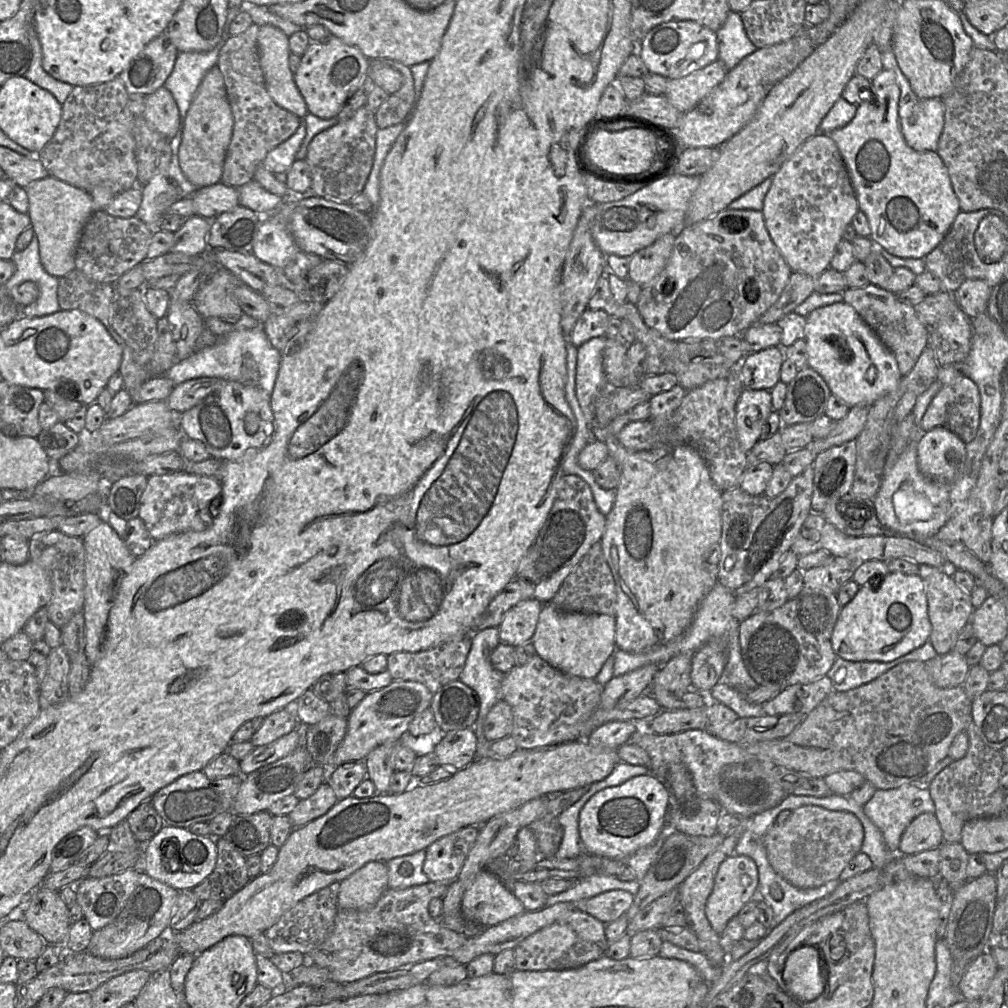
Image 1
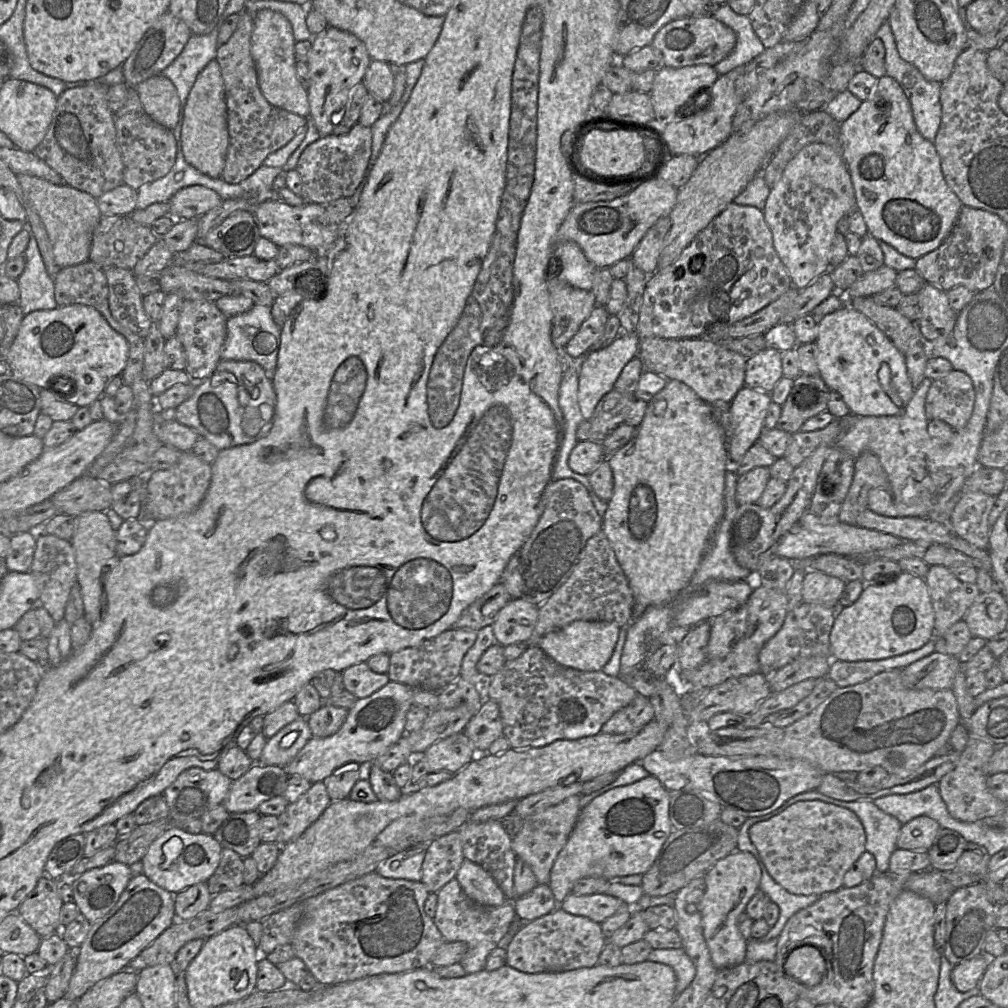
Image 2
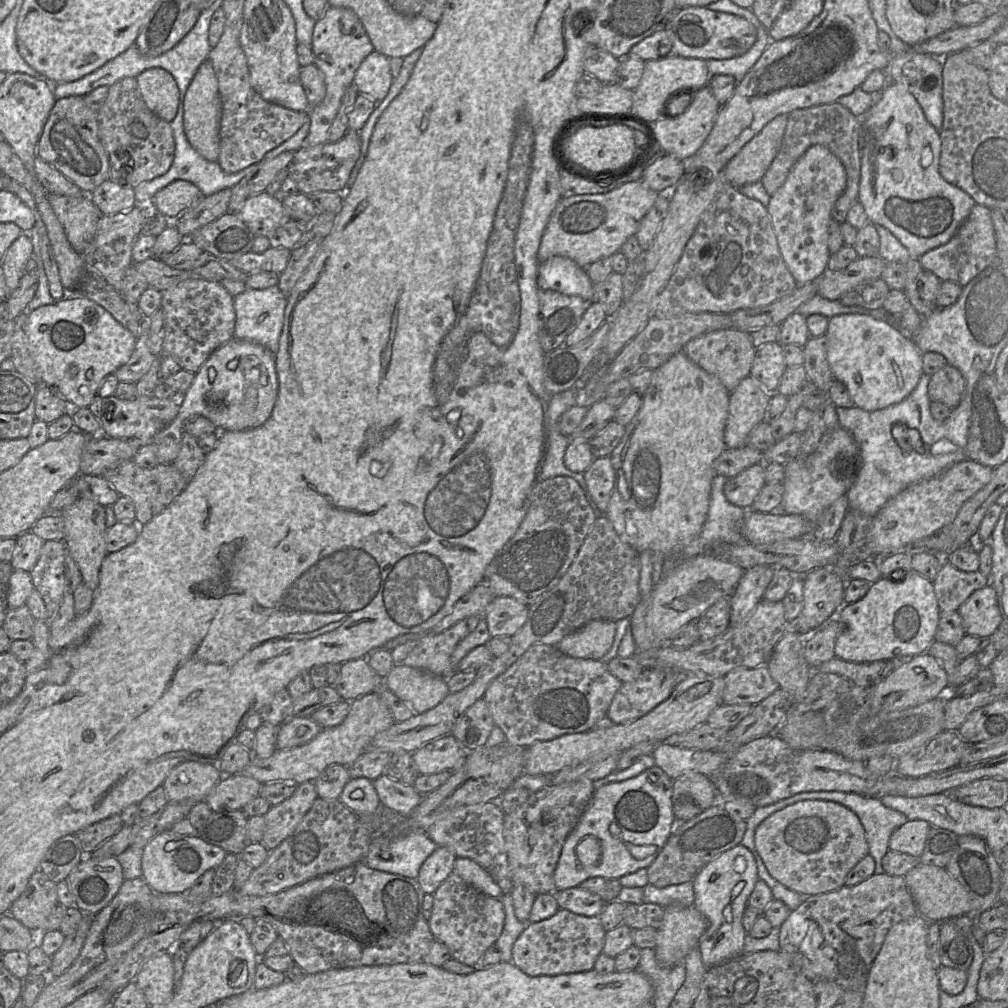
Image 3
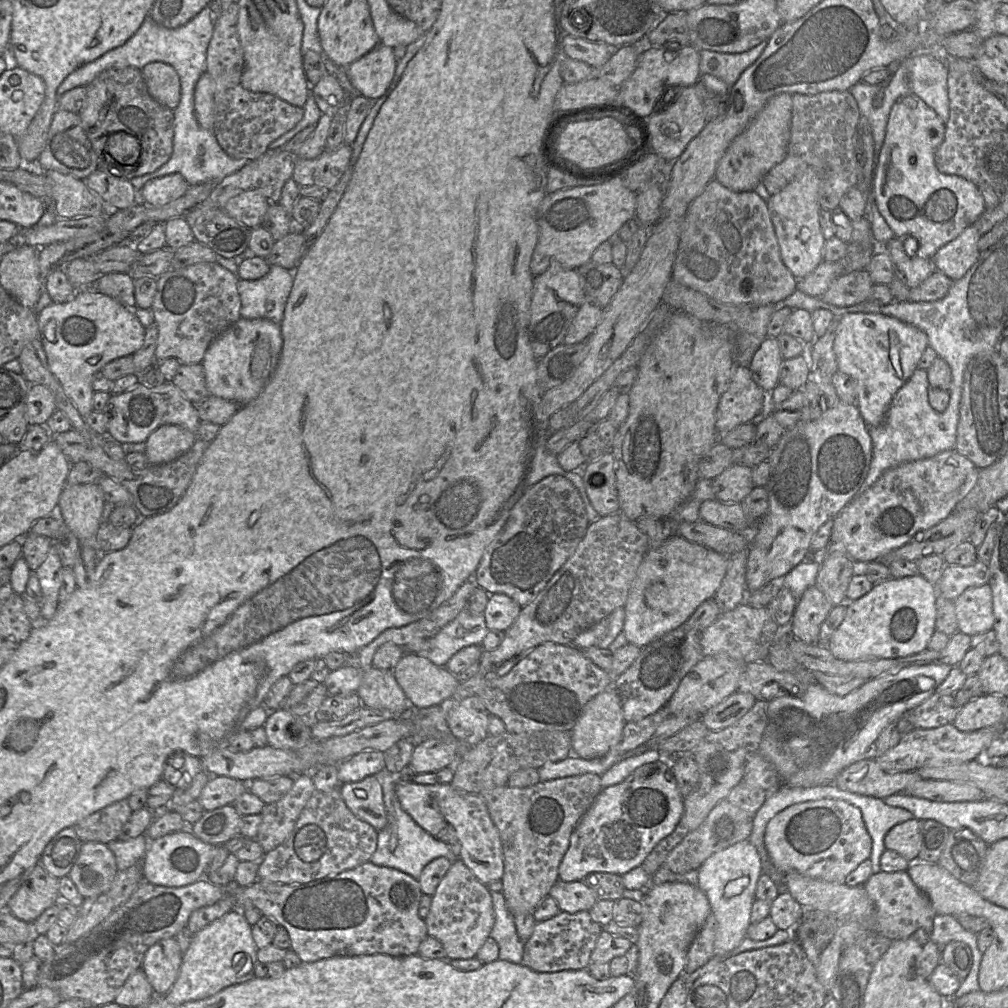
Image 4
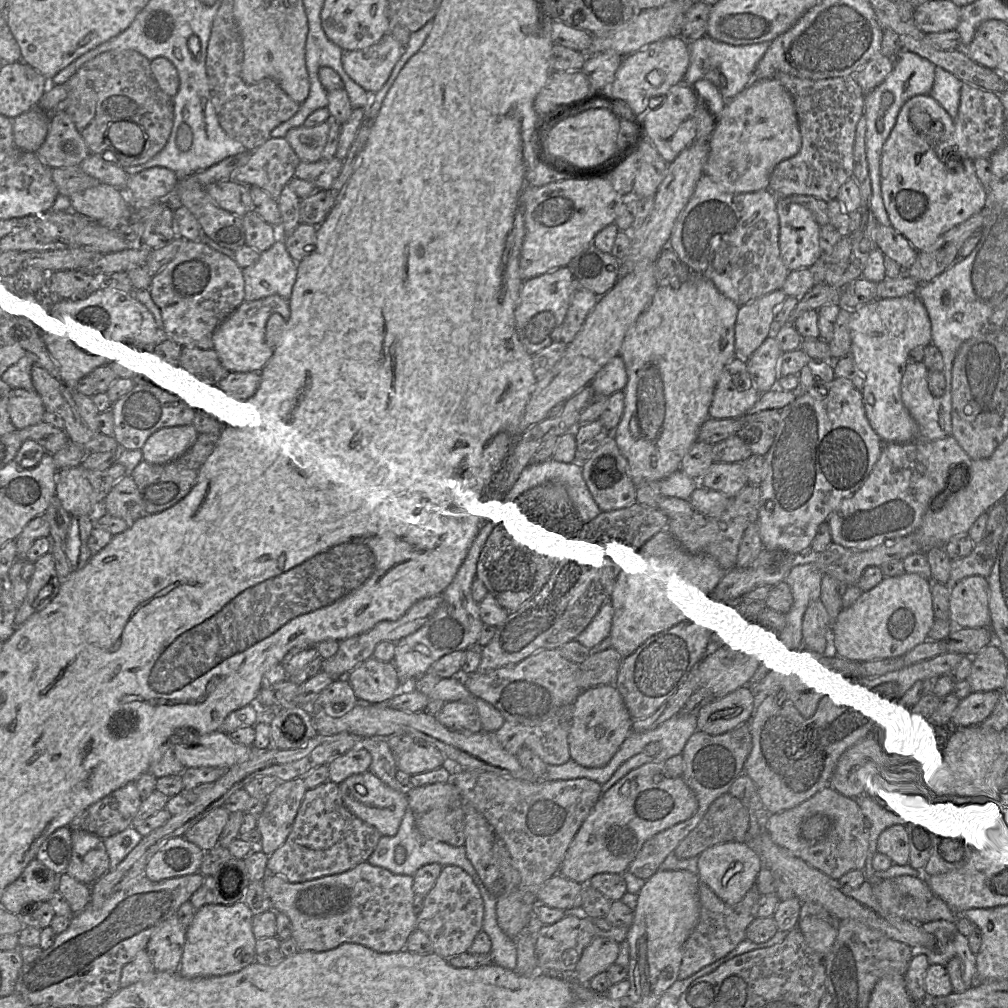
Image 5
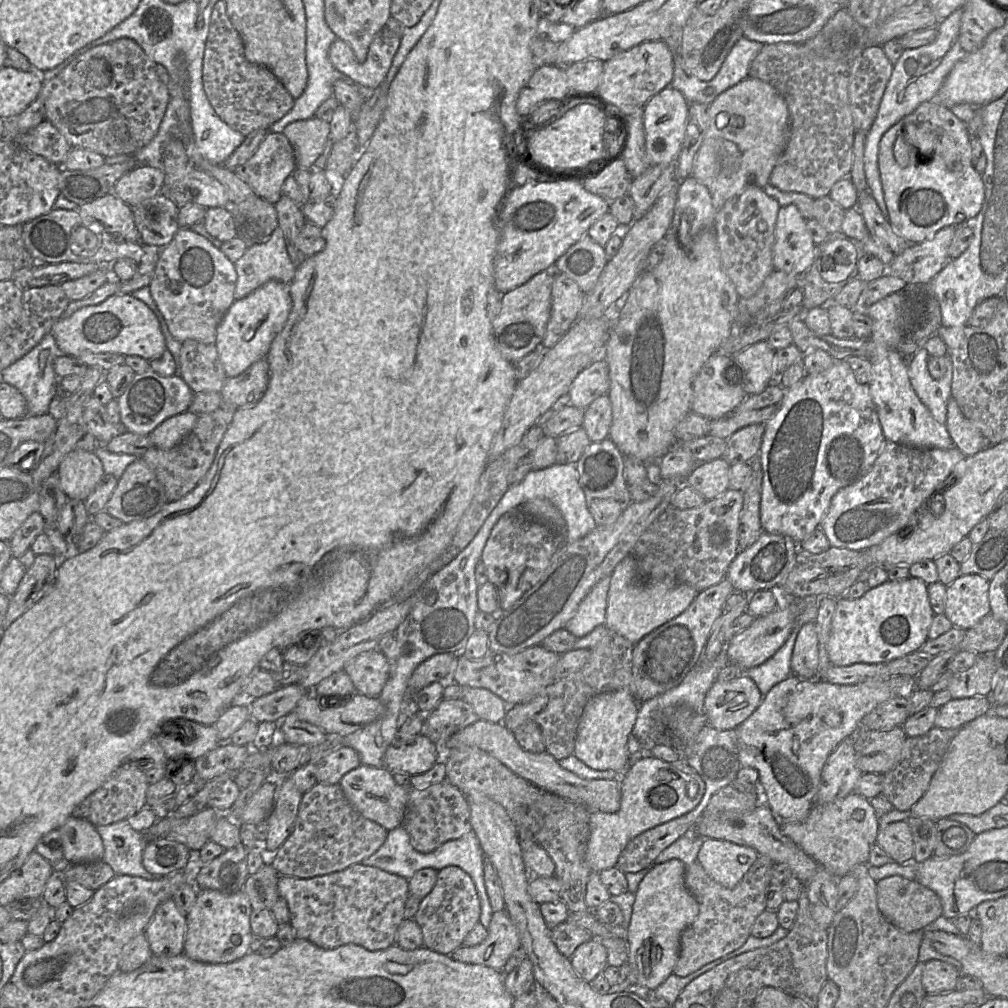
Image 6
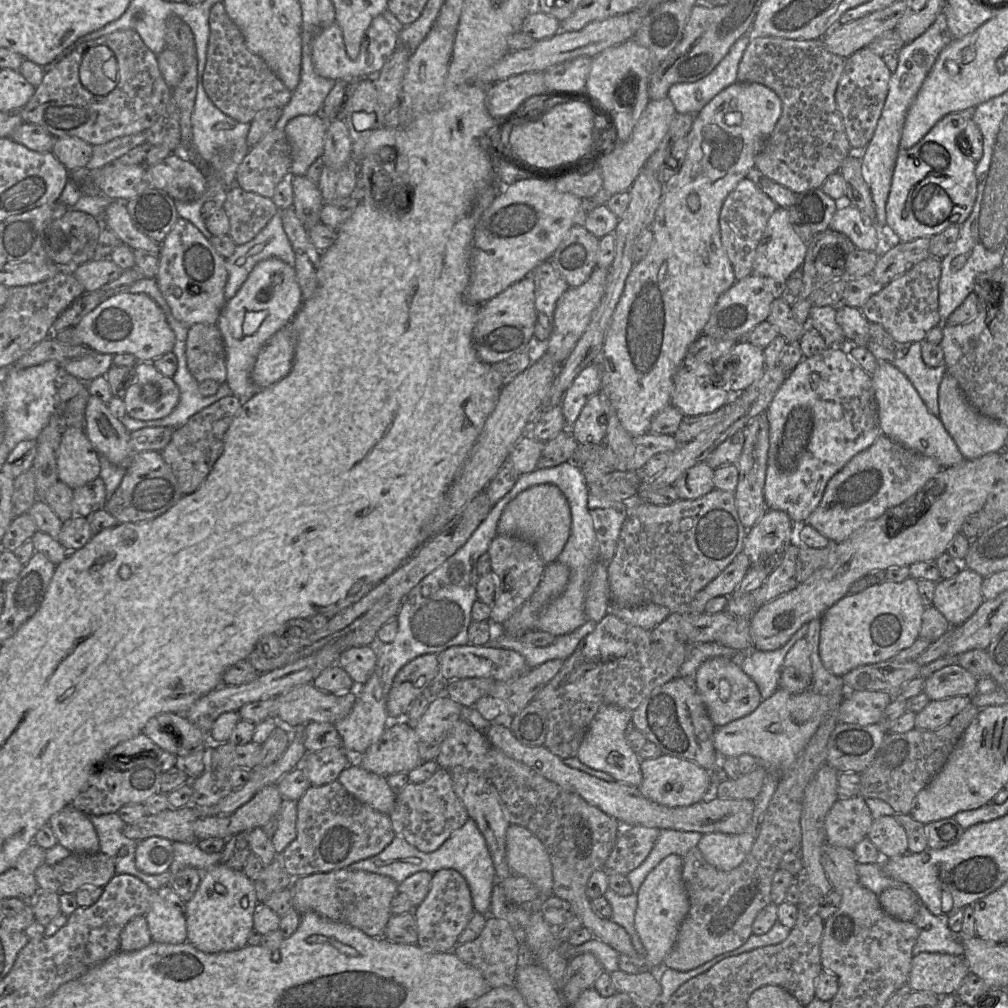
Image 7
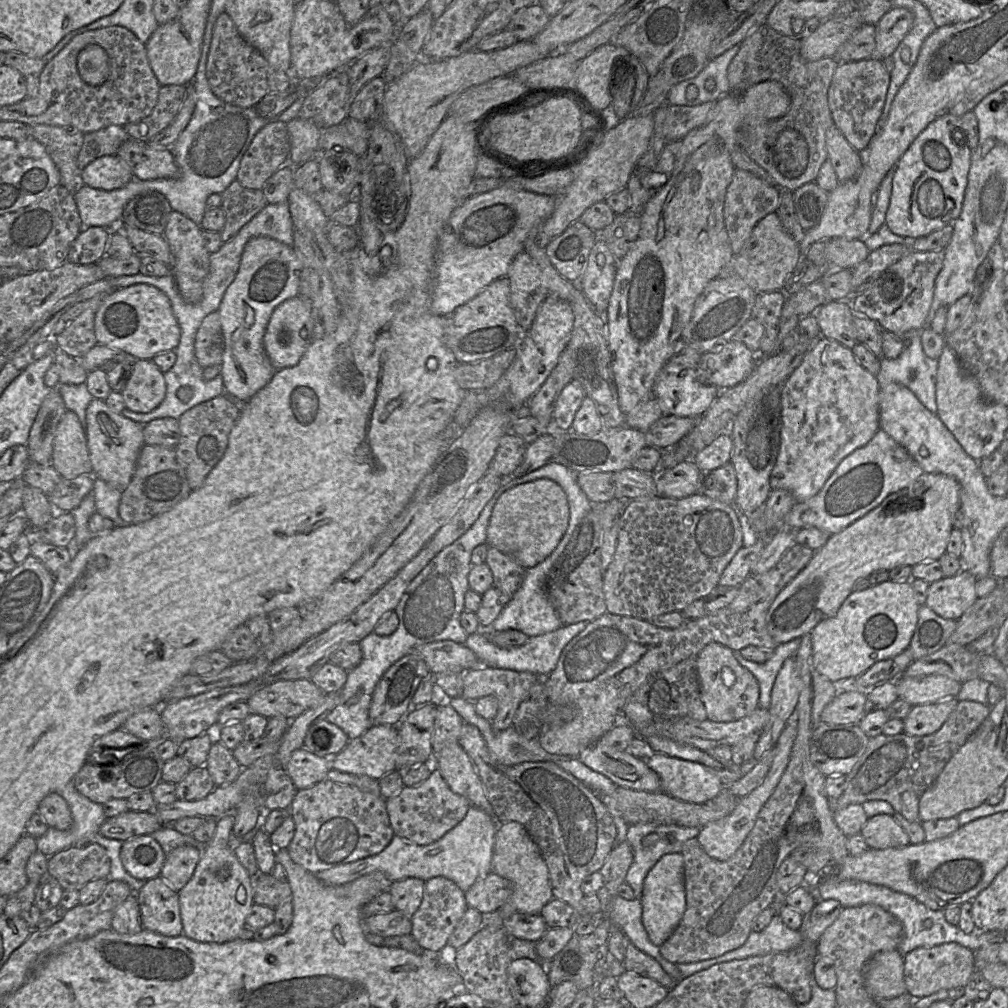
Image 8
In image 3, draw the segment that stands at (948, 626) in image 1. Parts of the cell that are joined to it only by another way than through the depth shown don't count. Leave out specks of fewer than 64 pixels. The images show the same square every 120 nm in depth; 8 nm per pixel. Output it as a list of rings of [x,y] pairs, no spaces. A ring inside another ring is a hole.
[[[943,562],[933,580],[940,613],[957,611],[960,605],[975,591],[989,585],[989,577],[980,571],[961,571]]]

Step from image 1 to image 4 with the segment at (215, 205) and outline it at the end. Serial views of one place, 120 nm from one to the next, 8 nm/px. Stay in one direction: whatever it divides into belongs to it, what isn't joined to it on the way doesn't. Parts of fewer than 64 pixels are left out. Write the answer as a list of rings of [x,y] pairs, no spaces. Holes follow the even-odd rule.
[[[170,174],[149,180],[141,189],[141,195],[143,202],[163,206],[183,196],[189,186],[181,174]]]

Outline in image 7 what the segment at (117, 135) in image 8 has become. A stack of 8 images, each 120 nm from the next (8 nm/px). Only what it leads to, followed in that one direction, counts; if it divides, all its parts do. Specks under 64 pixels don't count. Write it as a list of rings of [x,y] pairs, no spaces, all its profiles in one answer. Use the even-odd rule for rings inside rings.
[[[145,133],[122,136],[107,143],[92,146],[92,156],[88,164],[89,169],[103,168],[122,157],[131,149],[146,143]]]

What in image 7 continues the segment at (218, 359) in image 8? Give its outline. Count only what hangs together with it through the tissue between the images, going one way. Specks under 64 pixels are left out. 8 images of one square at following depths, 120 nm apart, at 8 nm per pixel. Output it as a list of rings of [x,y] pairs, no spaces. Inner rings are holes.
[[[197,323],[189,328],[186,341],[187,366],[199,382],[227,382],[226,350],[217,324]]]

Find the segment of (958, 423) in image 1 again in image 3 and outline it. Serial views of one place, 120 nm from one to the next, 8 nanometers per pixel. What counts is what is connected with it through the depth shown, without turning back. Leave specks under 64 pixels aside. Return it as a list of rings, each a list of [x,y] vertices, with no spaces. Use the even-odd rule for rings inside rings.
[[[947,364],[931,376],[928,385],[929,400],[940,402],[952,411],[959,405],[965,386],[961,372]]]

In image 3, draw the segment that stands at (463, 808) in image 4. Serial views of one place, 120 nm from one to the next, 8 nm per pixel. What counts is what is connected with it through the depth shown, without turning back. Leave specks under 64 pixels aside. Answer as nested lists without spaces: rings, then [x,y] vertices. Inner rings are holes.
[[[383,774],[373,781],[378,793],[382,809],[391,810],[401,817],[409,816],[420,804],[423,795],[415,790],[414,786],[408,786],[399,780]],[[487,802],[475,805],[455,807],[439,815],[439,819],[432,824],[425,834],[438,846],[451,850],[457,858],[468,858],[485,869],[492,879],[499,885],[502,894],[510,895],[513,881],[509,871],[505,841],[503,836],[504,813],[498,802]]]

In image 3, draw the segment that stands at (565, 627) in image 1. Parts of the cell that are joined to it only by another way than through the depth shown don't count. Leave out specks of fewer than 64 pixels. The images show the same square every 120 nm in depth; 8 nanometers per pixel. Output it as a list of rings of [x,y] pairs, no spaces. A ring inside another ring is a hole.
[[[591,621],[565,636],[556,648],[573,658],[601,660],[613,644],[616,627],[616,621]]]

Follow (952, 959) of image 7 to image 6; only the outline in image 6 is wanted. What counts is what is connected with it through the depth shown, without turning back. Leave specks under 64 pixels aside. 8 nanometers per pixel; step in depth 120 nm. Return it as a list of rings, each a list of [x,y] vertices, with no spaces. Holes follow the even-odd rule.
[[[940,960],[924,963],[922,986],[927,994],[941,994],[955,990],[960,971],[955,966]]]

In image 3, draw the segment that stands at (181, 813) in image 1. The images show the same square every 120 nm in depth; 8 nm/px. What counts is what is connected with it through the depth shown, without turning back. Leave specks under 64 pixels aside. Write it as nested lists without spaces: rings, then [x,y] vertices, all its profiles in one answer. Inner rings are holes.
[[[185,761],[173,767],[163,782],[168,801],[205,801],[207,795],[222,779],[218,765]]]

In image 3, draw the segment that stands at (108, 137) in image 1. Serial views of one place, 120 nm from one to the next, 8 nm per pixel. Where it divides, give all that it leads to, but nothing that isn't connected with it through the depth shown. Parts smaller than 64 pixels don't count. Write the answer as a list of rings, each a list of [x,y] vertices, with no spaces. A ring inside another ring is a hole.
[[[84,96],[56,100],[37,144],[37,157],[62,173],[85,194],[91,194],[109,179],[110,163],[99,139],[97,111],[87,106]]]

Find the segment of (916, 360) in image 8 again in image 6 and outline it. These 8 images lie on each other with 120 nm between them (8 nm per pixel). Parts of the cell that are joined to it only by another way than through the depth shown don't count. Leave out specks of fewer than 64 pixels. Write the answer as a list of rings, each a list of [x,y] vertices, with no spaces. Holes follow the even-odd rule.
[[[919,347],[912,362],[907,366],[907,373],[919,400],[928,408],[938,423],[945,424],[947,403],[952,397],[952,362],[950,357],[946,355],[945,374],[940,379],[933,379],[927,368],[929,356],[924,347]]]

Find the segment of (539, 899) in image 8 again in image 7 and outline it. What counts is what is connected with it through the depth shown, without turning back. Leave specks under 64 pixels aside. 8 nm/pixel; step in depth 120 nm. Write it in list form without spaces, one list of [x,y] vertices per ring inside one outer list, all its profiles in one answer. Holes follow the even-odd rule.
[[[510,824],[506,831],[506,856],[512,875],[528,878],[538,889],[540,899],[553,894],[550,858],[533,833],[520,825]]]

